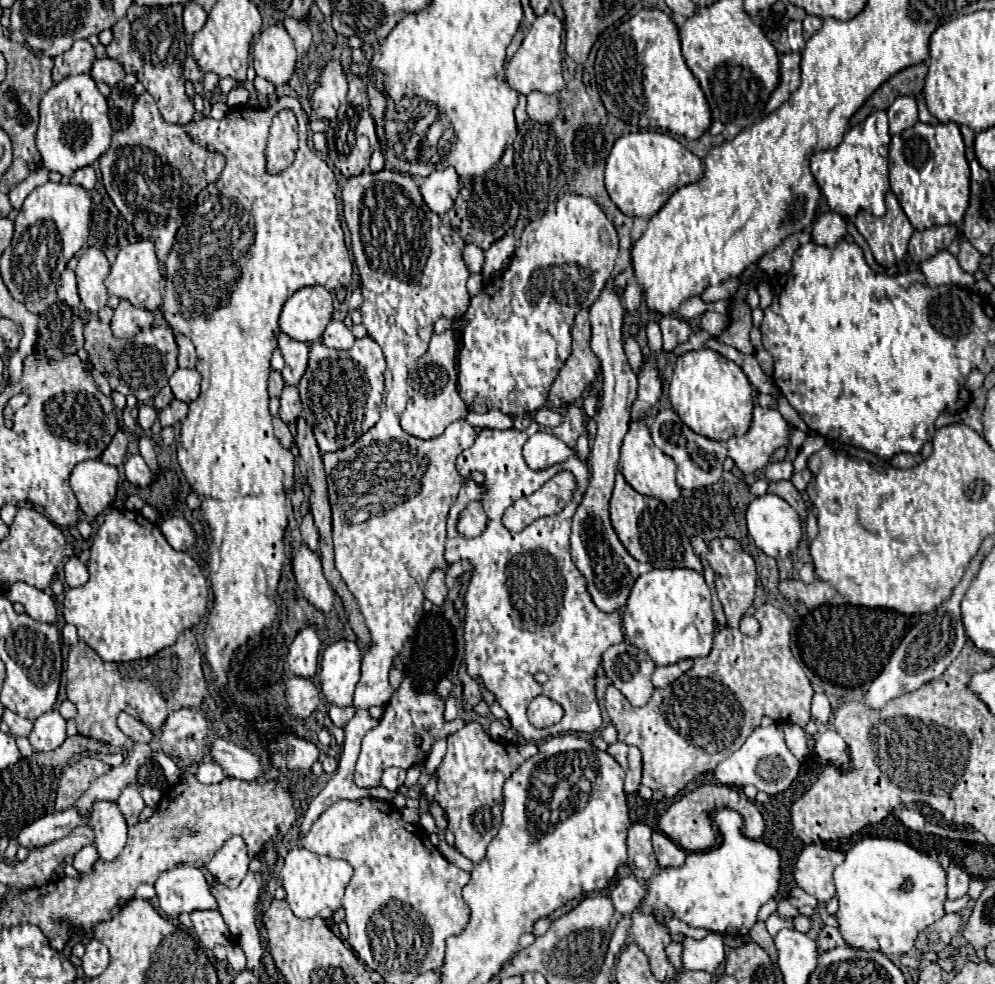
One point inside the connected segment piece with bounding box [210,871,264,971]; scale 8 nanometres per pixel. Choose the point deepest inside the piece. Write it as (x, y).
(239, 906)

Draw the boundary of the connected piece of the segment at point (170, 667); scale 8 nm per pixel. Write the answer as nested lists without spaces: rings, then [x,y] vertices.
[[[184,631],[172,647],[166,647],[148,659],[128,663],[106,663],[84,641],[78,641],[70,647],[68,655],[66,693],[78,709],[76,727],[80,735],[129,750],[134,742],[116,725],[120,711],[132,713],[152,733],[158,733],[172,711],[198,707],[204,701],[206,679],[202,673],[202,655],[196,647],[196,637],[192,631]]]

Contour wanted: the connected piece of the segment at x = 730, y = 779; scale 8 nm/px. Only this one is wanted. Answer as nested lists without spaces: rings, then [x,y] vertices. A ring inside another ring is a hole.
[[[772,725],[772,727],[754,729],[754,733],[744,741],[744,745],[716,767],[714,775],[722,785],[728,785],[728,787],[754,785],[758,791],[764,791],[768,795],[776,795],[776,793],[790,787],[790,783],[798,775],[798,769],[800,769],[800,763],[788,751],[788,747],[784,743],[782,727]]]

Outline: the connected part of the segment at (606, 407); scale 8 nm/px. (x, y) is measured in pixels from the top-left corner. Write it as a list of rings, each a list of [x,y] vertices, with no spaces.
[[[612,281],[604,287],[600,293],[600,299],[590,307],[590,323],[592,323],[592,351],[602,363],[602,407],[596,413],[596,425],[598,433],[594,437],[592,449],[590,449],[590,487],[584,493],[582,503],[578,505],[574,517],[572,517],[572,535],[570,535],[570,549],[572,549],[572,561],[578,567],[578,571],[586,577],[588,593],[594,601],[594,605],[604,613],[620,611],[626,605],[626,599],[630,595],[632,583],[638,579],[638,561],[624,549],[618,535],[614,533],[610,525],[608,515],[608,501],[614,489],[614,475],[618,471],[618,455],[622,447],[622,439],[630,425],[630,411],[632,403],[636,401],[636,373],[626,361],[624,349],[622,349],[622,317],[624,307],[622,299],[612,291]]]

